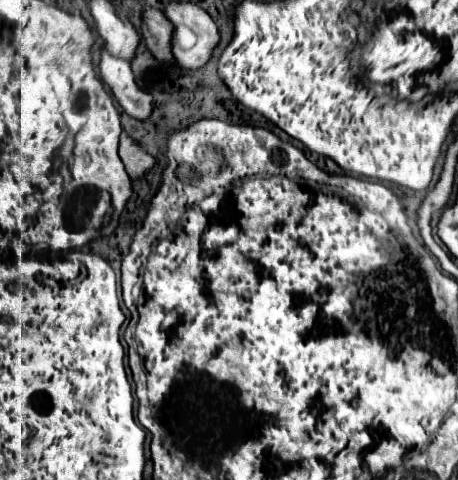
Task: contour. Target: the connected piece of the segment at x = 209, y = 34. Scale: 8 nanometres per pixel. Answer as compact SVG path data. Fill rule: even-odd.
M172 2L164 14L178 30L172 42L172 52L178 64L184 70L198 70L206 66L220 42L218 26L208 16L208 12L190 2ZM188 36L192 36L190 44L186 44Z

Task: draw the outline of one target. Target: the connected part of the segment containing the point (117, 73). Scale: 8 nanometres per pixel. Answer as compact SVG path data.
M102 50L100 78L112 90L118 104L124 108L124 112L128 116L132 116L136 120L148 120L150 118L152 96L148 92L142 92L136 86L134 74L130 70L130 62L114 58L106 50Z

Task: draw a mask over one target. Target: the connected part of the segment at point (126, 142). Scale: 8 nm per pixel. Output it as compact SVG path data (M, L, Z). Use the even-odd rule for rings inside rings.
M124 130L120 134L118 154L132 180L140 180L156 166L156 158L152 154L148 154L136 140L132 140Z

